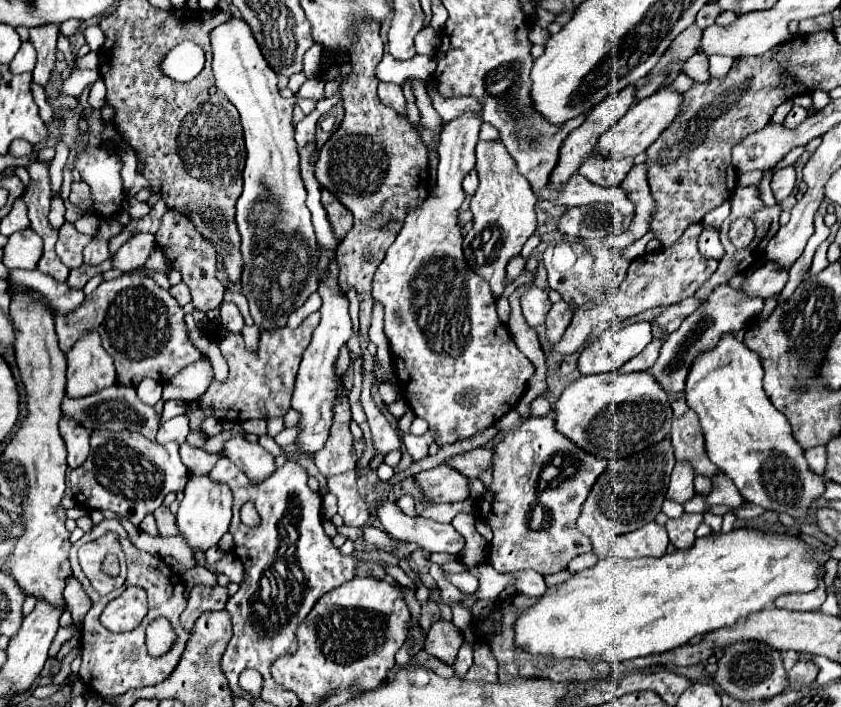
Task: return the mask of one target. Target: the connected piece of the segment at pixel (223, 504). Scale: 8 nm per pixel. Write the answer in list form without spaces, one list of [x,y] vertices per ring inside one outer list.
[[[192,475],[184,487],[184,497],[178,509],[178,529],[192,549],[206,551],[216,545],[220,537],[228,531],[232,519],[232,491],[226,483],[216,483],[208,475]]]

